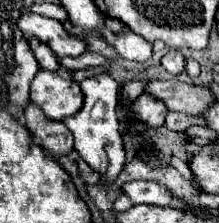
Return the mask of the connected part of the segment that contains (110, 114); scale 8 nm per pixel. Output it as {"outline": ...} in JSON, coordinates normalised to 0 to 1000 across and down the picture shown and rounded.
{"outline":[[[443,332],[425,350],[397,350],[370,368],[370,404],[388,430],[379,484],[315,529],[288,529],[288,556],[324,583],[342,610],[342,673],[361,700],[461,780],[470,834],[525,825],[543,771],[562,762],[571,726],[571,673],[562,673],[562,628],[543,592],[543,529],[534,529],[534,422],[543,422],[543,377],[498,341],[498,332]]]}

